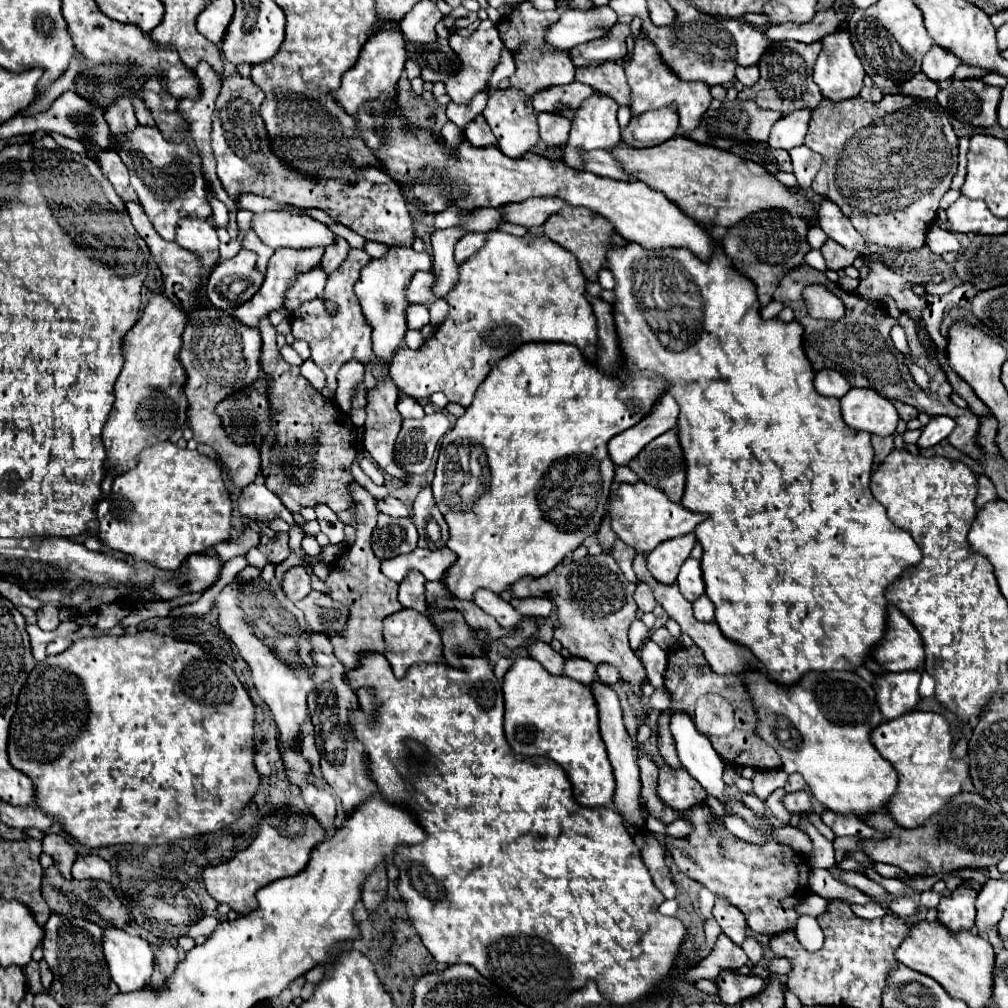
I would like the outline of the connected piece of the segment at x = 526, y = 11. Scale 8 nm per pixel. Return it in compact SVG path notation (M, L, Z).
M522 3L518 7L520 11L512 11L508 17L504 17L496 27L500 31L502 43L514 53L516 59L516 73L510 77L512 87L520 87L528 97L534 97L540 89L552 87L552 85L566 85L574 81L576 67L570 61L568 49L556 49L546 45L546 33L548 25L554 25L556 13L550 11L536 11L530 3Z

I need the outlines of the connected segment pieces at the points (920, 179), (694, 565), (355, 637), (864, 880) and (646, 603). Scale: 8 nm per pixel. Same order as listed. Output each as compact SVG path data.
M902 93L884 95L884 99L878 103L866 101L862 97L844 99L838 103L822 99L820 105L814 109L804 145L824 157L822 169L812 181L814 193L832 199L850 219L854 229L862 237L868 237L864 239L868 253L846 249L836 241L826 241L826 245L822 247L822 255L828 269L844 269L862 255L878 257L900 251L904 253L920 249L926 243L926 233L936 219L938 203L950 189L952 177L958 169L958 137L948 121L944 107L940 107L936 101L916 99Z
M688 559L688 561L680 567L678 587L680 587L680 593L682 593L688 601L696 601L700 595L706 593L706 585L704 585L704 579L702 579L700 561Z
M356 481L350 485L350 493L354 499L354 519L356 519L356 541L350 545L338 559L330 563L330 575L326 577L328 585L328 597L334 601L344 603L350 609L346 627L342 631L336 631L328 635L330 643L334 645L334 655L340 659L340 663L350 671L356 667L358 659L368 651L384 651L384 637L382 637L382 621L384 617L396 613L402 609L402 603L398 601L398 585L392 583L386 575L380 571L380 561L376 559L370 541L372 541L372 529L376 527L378 509L374 503L374 497Z
M832 867L830 873L832 873L832 877L838 879L840 883L850 885L850 887L856 887L856 889L860 889L862 893L866 893L866 895L878 899L878 901L884 901L884 899L886 899L886 889L884 889L882 885L870 881L870 879L868 879L866 875L862 875L862 873L842 871L842 869L836 869L836 867Z
M638 581L636 583L636 593L634 593L634 601L638 603L638 609L640 611L652 611L658 603L656 603L656 599L654 599L654 595L652 595L652 591L650 591L650 587L646 585L646 583L642 583L642 581Z

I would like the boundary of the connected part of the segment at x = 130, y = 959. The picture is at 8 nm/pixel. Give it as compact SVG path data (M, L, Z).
M104 927L102 951L114 983L124 993L142 989L154 971L154 953L150 945L124 929Z

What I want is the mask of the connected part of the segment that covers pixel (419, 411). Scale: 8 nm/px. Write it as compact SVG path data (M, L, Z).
M400 397L398 399L398 411L404 419L412 417L412 419L422 419L424 417L424 409L422 405L416 401L416 399L410 399L410 397Z

